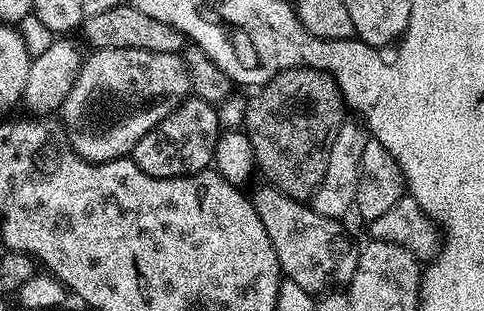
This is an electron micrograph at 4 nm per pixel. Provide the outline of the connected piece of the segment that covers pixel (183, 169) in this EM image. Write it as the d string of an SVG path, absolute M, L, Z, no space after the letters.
M188 97L173 113L169 113L169 117L165 117L137 141L133 158L141 170L153 177L172 179L195 175L199 171L208 170L214 164L215 146L220 134L216 104Z

